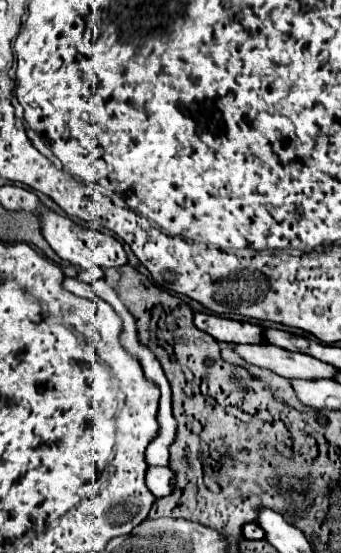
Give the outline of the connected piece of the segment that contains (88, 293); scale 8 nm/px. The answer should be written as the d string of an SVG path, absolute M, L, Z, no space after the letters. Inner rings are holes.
M66 277L66 279L64 279L64 287L66 287L70 293L80 295L80 297L98 297L90 283L82 283L82 281L78 281L78 279L68 279L68 277Z

